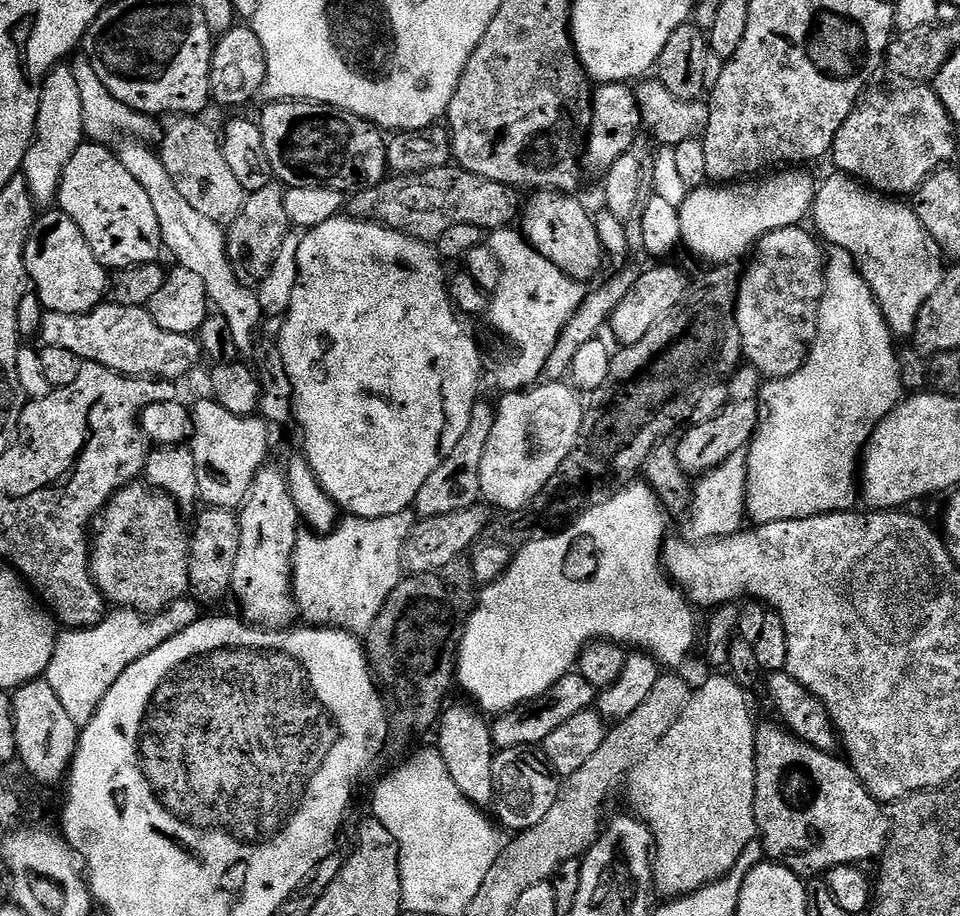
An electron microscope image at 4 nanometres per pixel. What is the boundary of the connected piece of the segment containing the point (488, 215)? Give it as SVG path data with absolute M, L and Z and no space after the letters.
M449 166L431 168L413 176L393 175L391 178L385 178L380 184L359 189L351 193L346 204L346 212L353 220L368 220L371 224L381 224L398 230L415 240L434 242L454 226L478 226L489 234L498 231L499 228L515 225L522 212L522 200L520 204L516 196L519 196L517 189L509 185L487 180L473 172L466 172L459 166Z

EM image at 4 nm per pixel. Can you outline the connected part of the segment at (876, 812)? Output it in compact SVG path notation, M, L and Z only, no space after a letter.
M775 723L760 724L756 729L756 797L754 798L754 814L756 815L756 831L759 839L764 845L764 850L769 861L781 864L795 872L801 878L811 877L813 874L826 874L832 868L840 864L855 864L857 866L867 865L867 860L875 861L883 857L884 845L888 842L888 829L890 827L889 817L884 816L881 801L875 800L866 790L866 786L856 777L856 771L852 769L843 759L838 760L837 755L828 752L819 752L814 746L799 740L787 730L781 730Z

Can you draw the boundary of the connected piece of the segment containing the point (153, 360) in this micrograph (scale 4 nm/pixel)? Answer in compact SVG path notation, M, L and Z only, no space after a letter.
M99 304L86 314L58 314L45 311L40 320L40 344L62 346L78 354L82 362L101 364L123 376L142 376L180 382L180 379L202 360L200 345L192 336L170 334L154 322L147 307Z

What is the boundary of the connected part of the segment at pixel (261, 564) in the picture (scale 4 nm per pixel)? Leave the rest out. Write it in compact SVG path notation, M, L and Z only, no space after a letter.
M273 466L260 469L254 478L248 498L239 509L241 542L232 575L231 595L240 603L243 619L262 628L286 628L297 619L293 596L292 555L302 521L294 506L288 477Z

